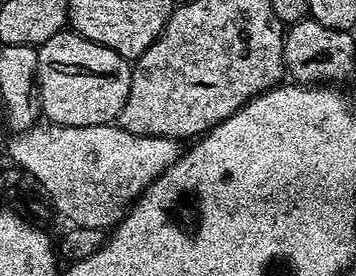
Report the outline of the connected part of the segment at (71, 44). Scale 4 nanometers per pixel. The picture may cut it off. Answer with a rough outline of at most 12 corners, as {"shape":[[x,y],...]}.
{"shape":[[74,31],[39,51],[50,124],[110,125],[132,62]]}

